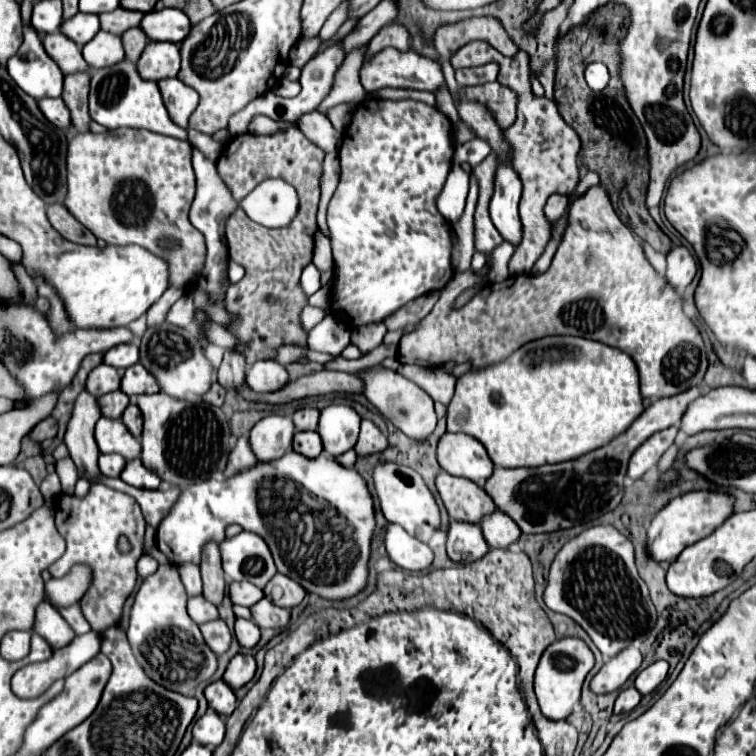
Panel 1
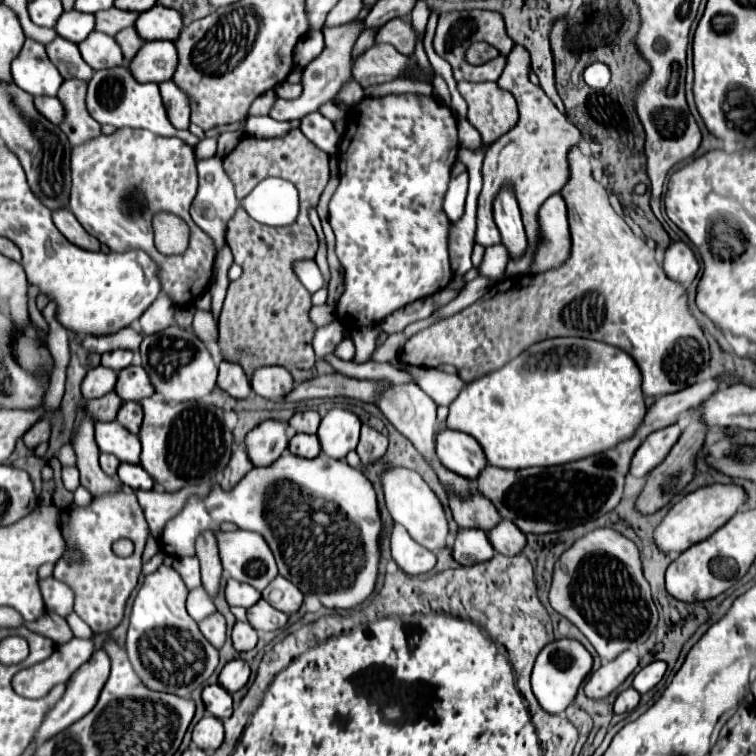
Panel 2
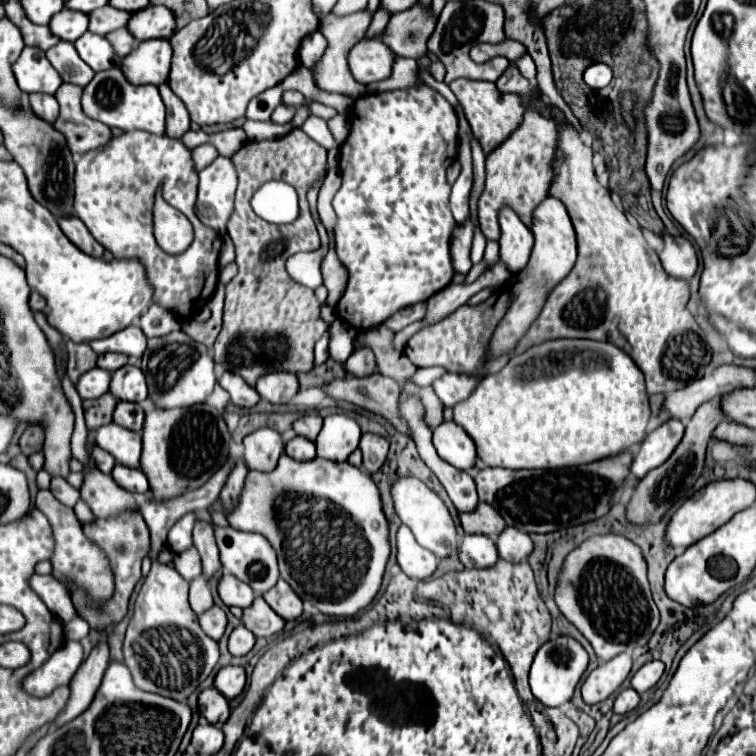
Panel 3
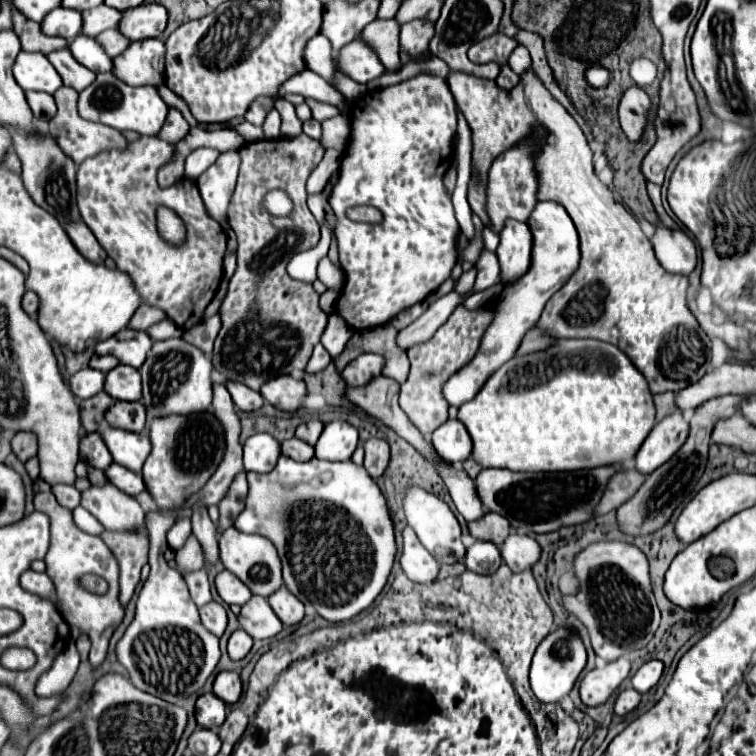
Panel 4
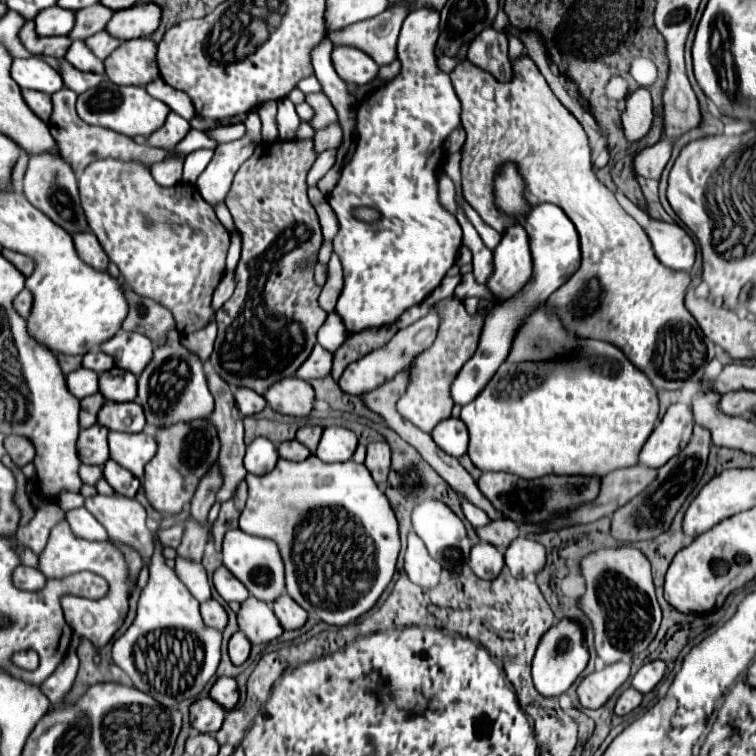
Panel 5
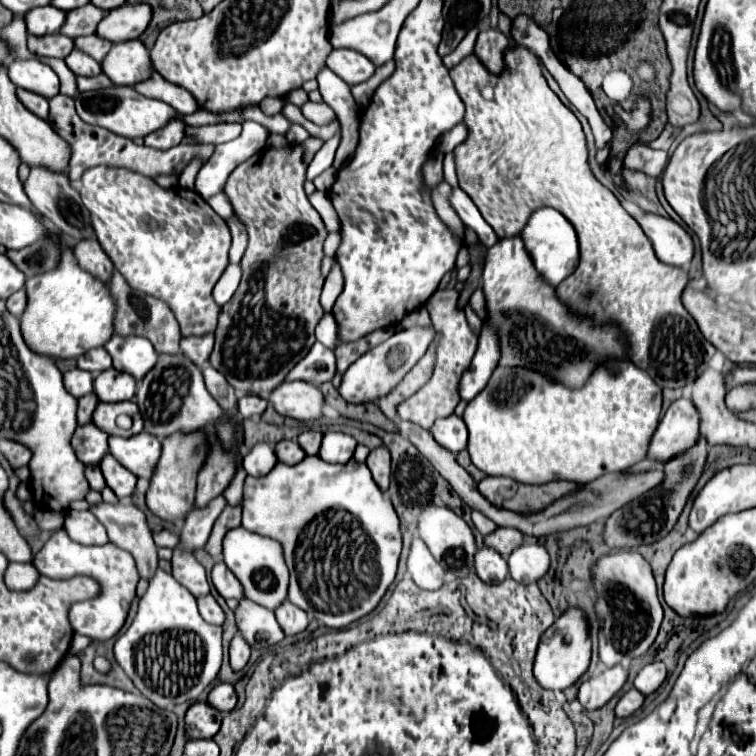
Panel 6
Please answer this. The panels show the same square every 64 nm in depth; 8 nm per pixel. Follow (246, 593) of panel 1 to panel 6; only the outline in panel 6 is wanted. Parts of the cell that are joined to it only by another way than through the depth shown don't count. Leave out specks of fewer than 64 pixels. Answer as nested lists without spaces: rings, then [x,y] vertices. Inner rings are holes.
[[[216,562],[216,566],[212,568],[212,582],[218,590],[218,594],[228,600],[228,598],[236,598],[242,600],[244,598],[244,590],[242,584],[236,580],[236,576],[226,568],[224,562]]]

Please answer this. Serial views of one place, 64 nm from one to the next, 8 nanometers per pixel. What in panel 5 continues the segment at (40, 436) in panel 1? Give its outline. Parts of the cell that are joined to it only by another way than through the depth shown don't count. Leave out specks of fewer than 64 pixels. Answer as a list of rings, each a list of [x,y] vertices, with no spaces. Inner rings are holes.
[[[8,436],[4,440],[4,446],[6,446],[6,452],[12,456],[12,460],[18,466],[24,466],[24,464],[34,460],[34,454],[36,454],[34,452],[34,444],[26,436]]]

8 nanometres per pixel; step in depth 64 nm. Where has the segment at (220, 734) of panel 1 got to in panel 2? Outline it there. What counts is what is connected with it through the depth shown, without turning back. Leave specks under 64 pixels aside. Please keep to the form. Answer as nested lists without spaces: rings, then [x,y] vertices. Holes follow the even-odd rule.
[[[210,712],[204,714],[204,718],[194,726],[192,732],[192,742],[202,748],[206,754],[212,754],[214,750],[220,748],[224,740],[224,726],[220,720],[216,720]]]

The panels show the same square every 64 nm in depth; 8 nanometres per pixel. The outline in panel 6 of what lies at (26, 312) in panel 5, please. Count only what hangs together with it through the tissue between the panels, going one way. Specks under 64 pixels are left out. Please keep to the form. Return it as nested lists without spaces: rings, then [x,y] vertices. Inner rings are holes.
[[[24,290],[14,292],[14,294],[10,296],[10,300],[6,302],[6,308],[10,308],[10,312],[20,318],[20,316],[24,314],[24,310],[26,310],[26,292],[24,292]]]

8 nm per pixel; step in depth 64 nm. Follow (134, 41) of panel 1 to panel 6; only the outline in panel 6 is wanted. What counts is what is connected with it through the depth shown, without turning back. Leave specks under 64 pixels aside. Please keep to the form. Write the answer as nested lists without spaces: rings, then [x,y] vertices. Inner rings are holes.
[[[94,34],[94,36],[82,36],[82,40],[74,40],[74,44],[76,44],[76,48],[82,48],[82,52],[94,56],[94,60],[98,60],[98,62],[102,62],[104,56],[112,48],[112,42],[106,40],[106,38],[100,38],[98,34]]]

